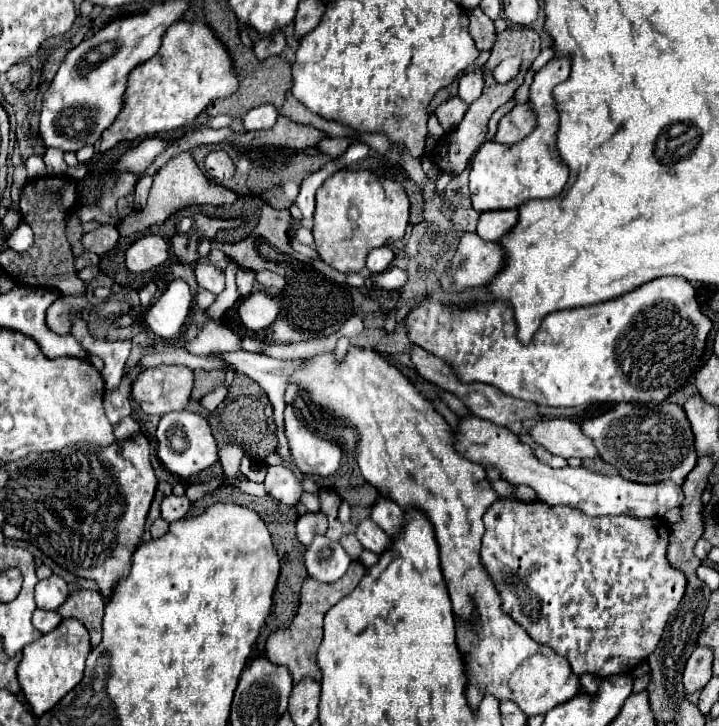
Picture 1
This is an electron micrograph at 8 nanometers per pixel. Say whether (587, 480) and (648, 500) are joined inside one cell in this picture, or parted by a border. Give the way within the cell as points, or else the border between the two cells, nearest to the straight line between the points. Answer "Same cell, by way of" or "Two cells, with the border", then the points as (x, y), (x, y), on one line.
Same cell, by way of (634, 490)

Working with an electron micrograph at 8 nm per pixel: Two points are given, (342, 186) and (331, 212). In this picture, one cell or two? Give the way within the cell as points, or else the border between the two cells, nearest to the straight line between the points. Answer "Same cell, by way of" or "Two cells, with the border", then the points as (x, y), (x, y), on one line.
Same cell, by way of (344, 201)

